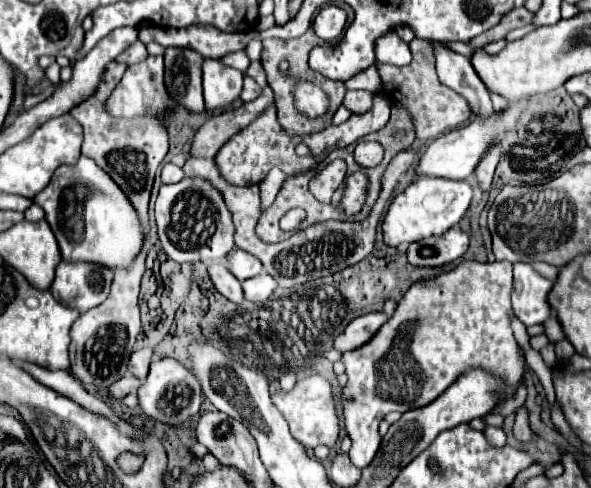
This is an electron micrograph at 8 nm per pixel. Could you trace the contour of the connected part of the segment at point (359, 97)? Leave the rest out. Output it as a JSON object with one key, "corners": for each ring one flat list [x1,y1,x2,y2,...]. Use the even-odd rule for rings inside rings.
{"corners":[[351,90,347,96,345,96,345,106,349,106,349,110,353,110,353,112,365,112,365,100,367,98,367,94,365,94,365,90]]}

